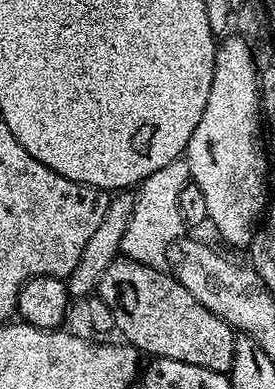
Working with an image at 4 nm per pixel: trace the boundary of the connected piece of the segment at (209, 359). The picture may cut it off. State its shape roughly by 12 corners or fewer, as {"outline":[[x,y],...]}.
{"outline":[[127,257],[98,297],[148,357],[229,372],[237,332],[175,275]]}

